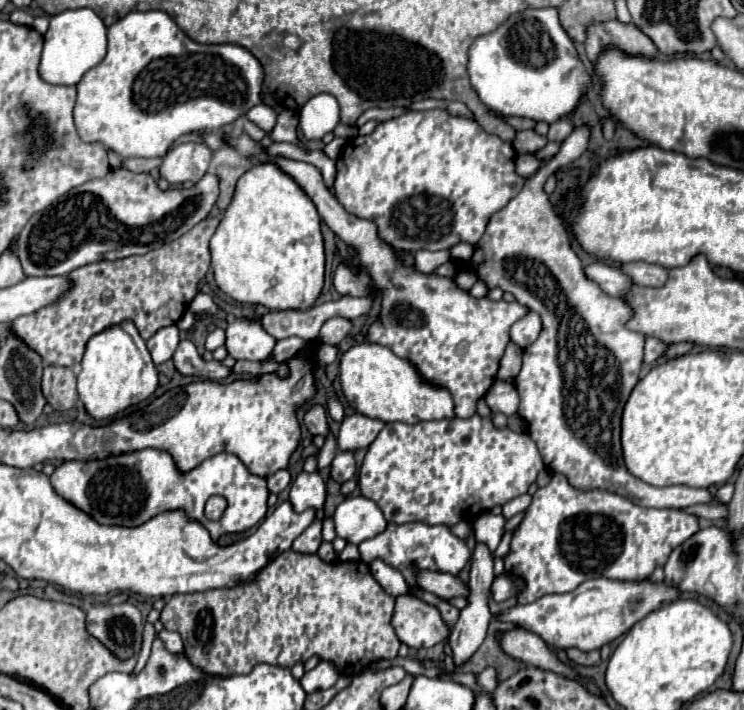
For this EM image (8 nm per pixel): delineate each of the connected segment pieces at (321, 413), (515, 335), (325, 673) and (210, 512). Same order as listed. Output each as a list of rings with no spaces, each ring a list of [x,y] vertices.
[[[312,406],[306,416],[304,416],[304,422],[310,430],[310,434],[320,434],[320,436],[328,436],[330,432],[330,424],[328,424],[328,416],[326,416],[326,410],[322,406]]]
[[[528,312],[522,320],[518,320],[512,328],[510,328],[510,340],[514,344],[518,344],[520,348],[530,346],[538,334],[542,330],[542,318],[538,312]]]
[[[320,660],[314,670],[304,672],[304,676],[300,678],[300,684],[306,694],[314,694],[318,690],[332,688],[336,684],[336,680],[338,680],[338,670],[334,668],[334,664]]]
[[[212,496],[208,499],[204,514],[208,519],[218,520],[227,507],[227,501],[222,496]]]

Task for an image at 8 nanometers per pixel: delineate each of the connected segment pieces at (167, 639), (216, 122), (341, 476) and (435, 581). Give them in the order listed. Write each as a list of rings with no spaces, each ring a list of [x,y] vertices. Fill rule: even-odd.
[[[162,630],[158,634],[158,638],[164,642],[166,650],[174,656],[182,656],[184,654],[184,648],[182,648],[182,638],[178,636],[178,632],[170,632],[170,630]]]
[[[160,10],[130,12],[108,28],[108,54],[78,82],[74,106],[76,128],[86,142],[100,142],[122,158],[164,156],[174,140],[194,130],[218,130],[260,104],[262,66],[236,44],[200,44],[190,40],[178,24]],[[154,62],[154,76],[140,76]]]
[[[338,452],[336,458],[332,460],[332,472],[330,474],[332,474],[332,478],[338,484],[354,478],[354,474],[356,474],[356,462],[354,462],[352,452]]]
[[[416,568],[416,582],[418,586],[422,586],[424,590],[440,596],[440,598],[454,598],[454,596],[466,596],[468,588],[450,574],[444,572],[432,572],[432,570],[420,570]]]

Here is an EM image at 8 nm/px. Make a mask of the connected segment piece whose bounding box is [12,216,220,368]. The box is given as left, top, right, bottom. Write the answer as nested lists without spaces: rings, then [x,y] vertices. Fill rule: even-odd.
[[[210,216],[158,250],[120,260],[98,260],[72,270],[66,276],[72,288],[62,292],[60,300],[16,318],[12,334],[38,352],[46,364],[68,368],[82,362],[86,344],[92,336],[114,324],[130,320],[136,324],[140,336],[148,340],[160,328],[176,324],[186,312],[186,304],[190,306],[192,298],[198,294],[198,282],[210,266],[208,244],[218,222],[218,218]]]

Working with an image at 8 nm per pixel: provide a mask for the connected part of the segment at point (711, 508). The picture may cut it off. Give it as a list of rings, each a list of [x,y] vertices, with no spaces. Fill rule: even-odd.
[[[698,504],[698,506],[688,506],[688,508],[682,508],[686,510],[688,514],[694,514],[694,516],[702,516],[702,518],[710,518],[710,520],[716,520],[716,518],[726,518],[726,508],[722,506],[716,506],[716,504]]]

